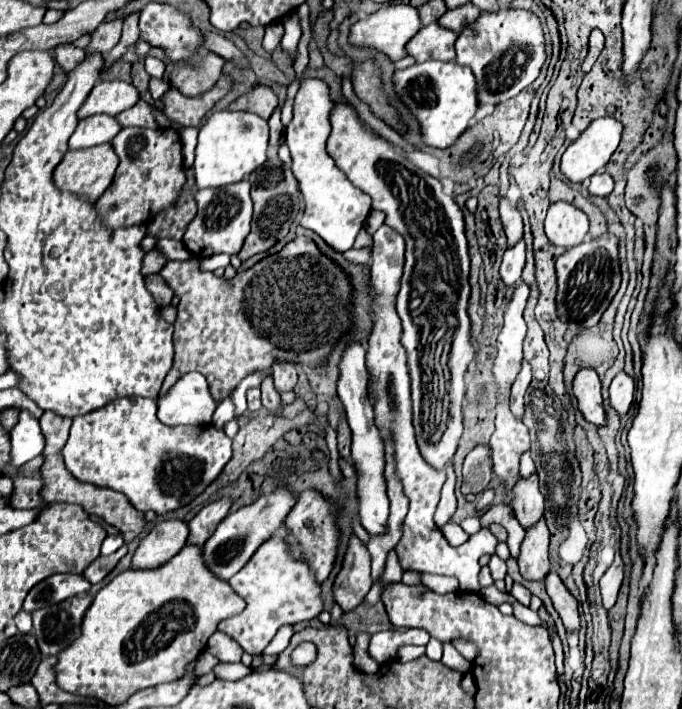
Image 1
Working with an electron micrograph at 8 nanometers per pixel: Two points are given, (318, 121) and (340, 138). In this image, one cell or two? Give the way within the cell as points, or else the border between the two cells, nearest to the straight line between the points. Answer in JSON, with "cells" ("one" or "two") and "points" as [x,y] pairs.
{"cells":"two","points":[[336,103],[336,107],[331,115],[332,131],[327,141],[327,149],[332,158],[334,158],[336,166],[344,172],[354,186],[360,189]]}

